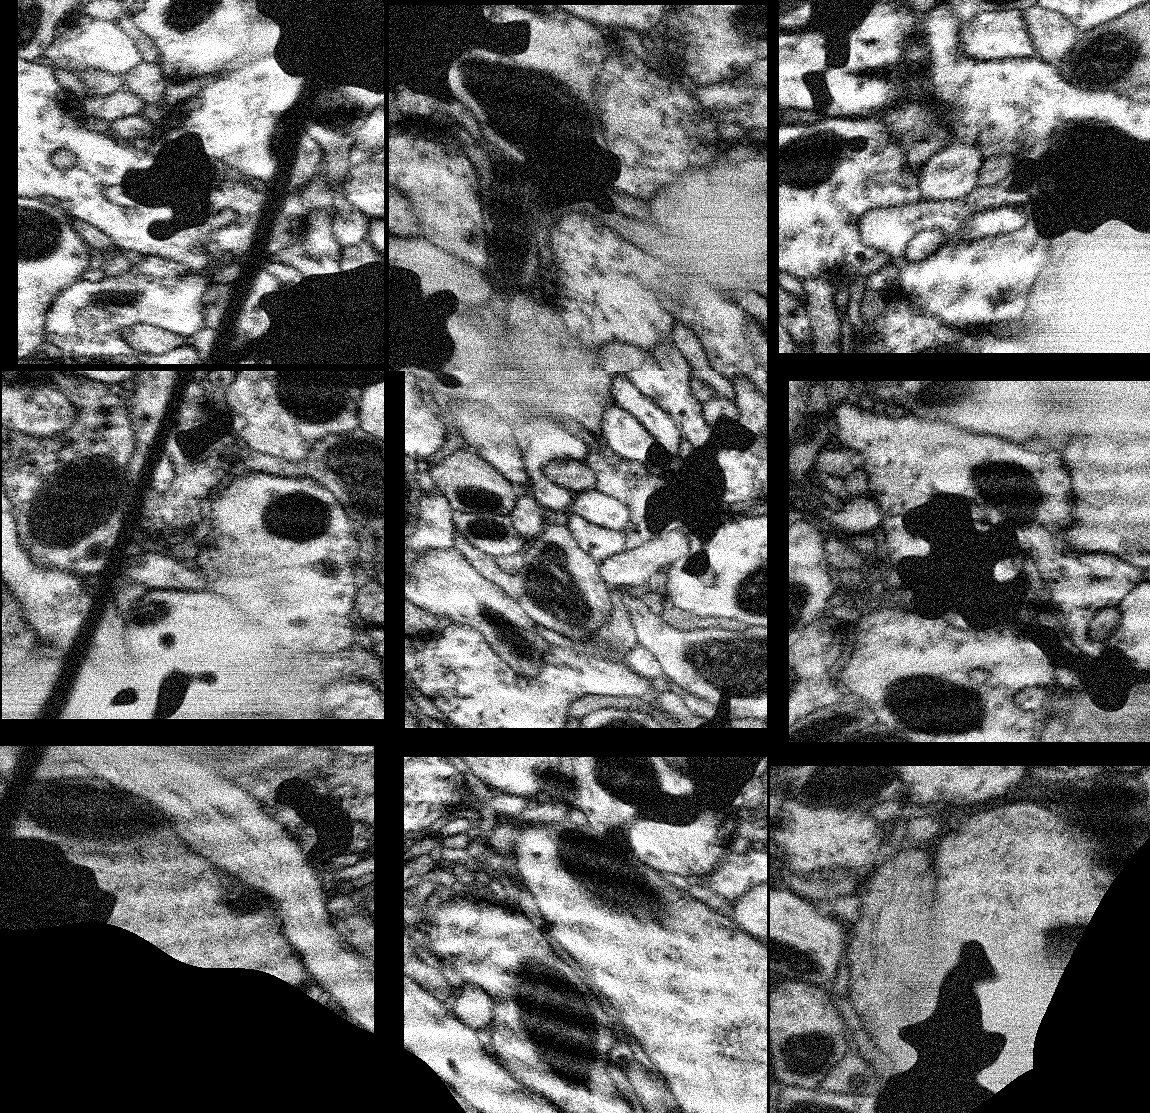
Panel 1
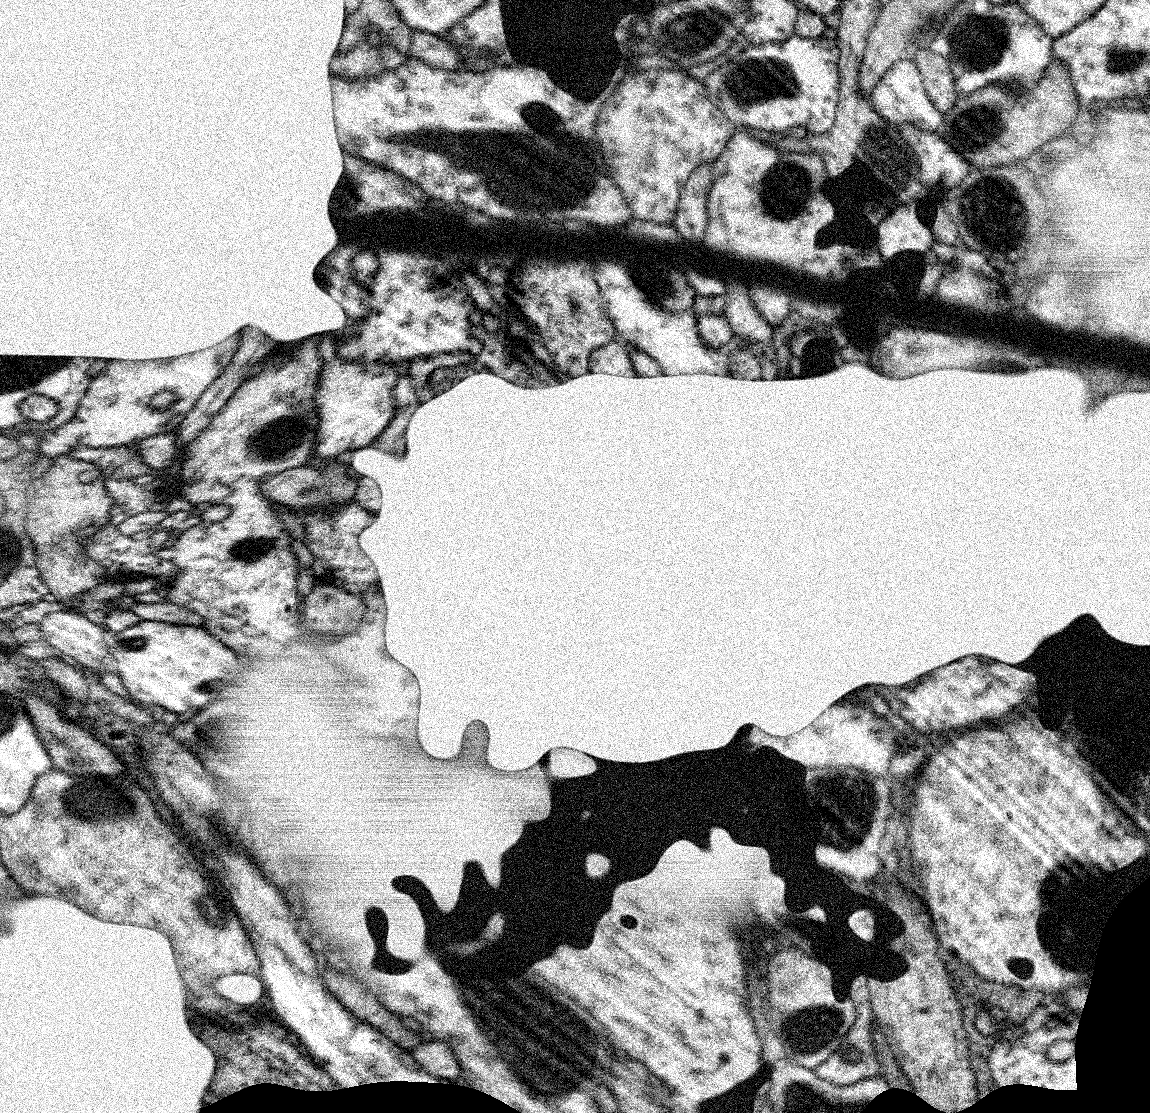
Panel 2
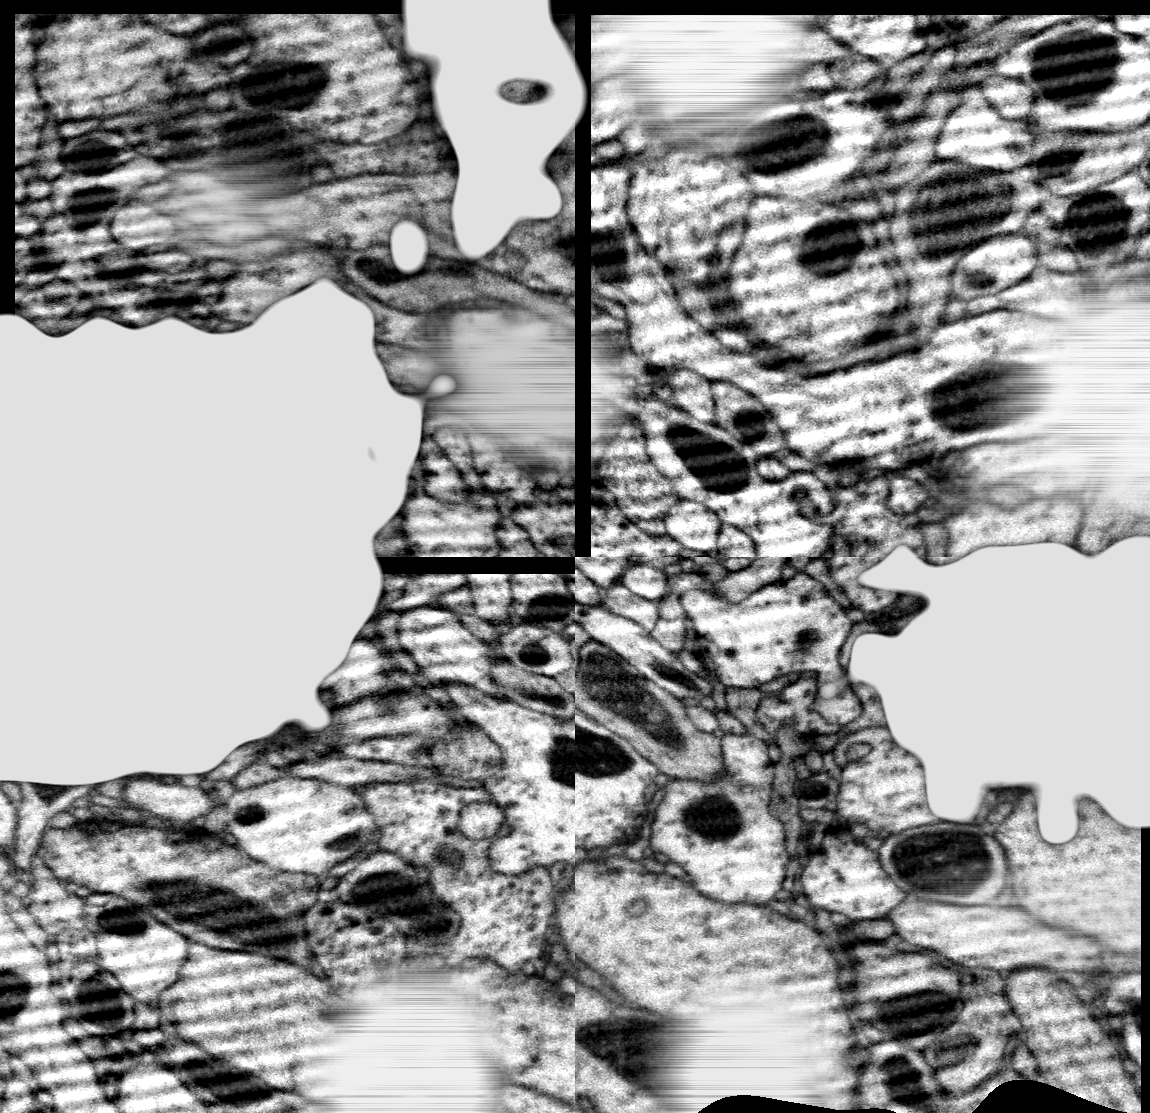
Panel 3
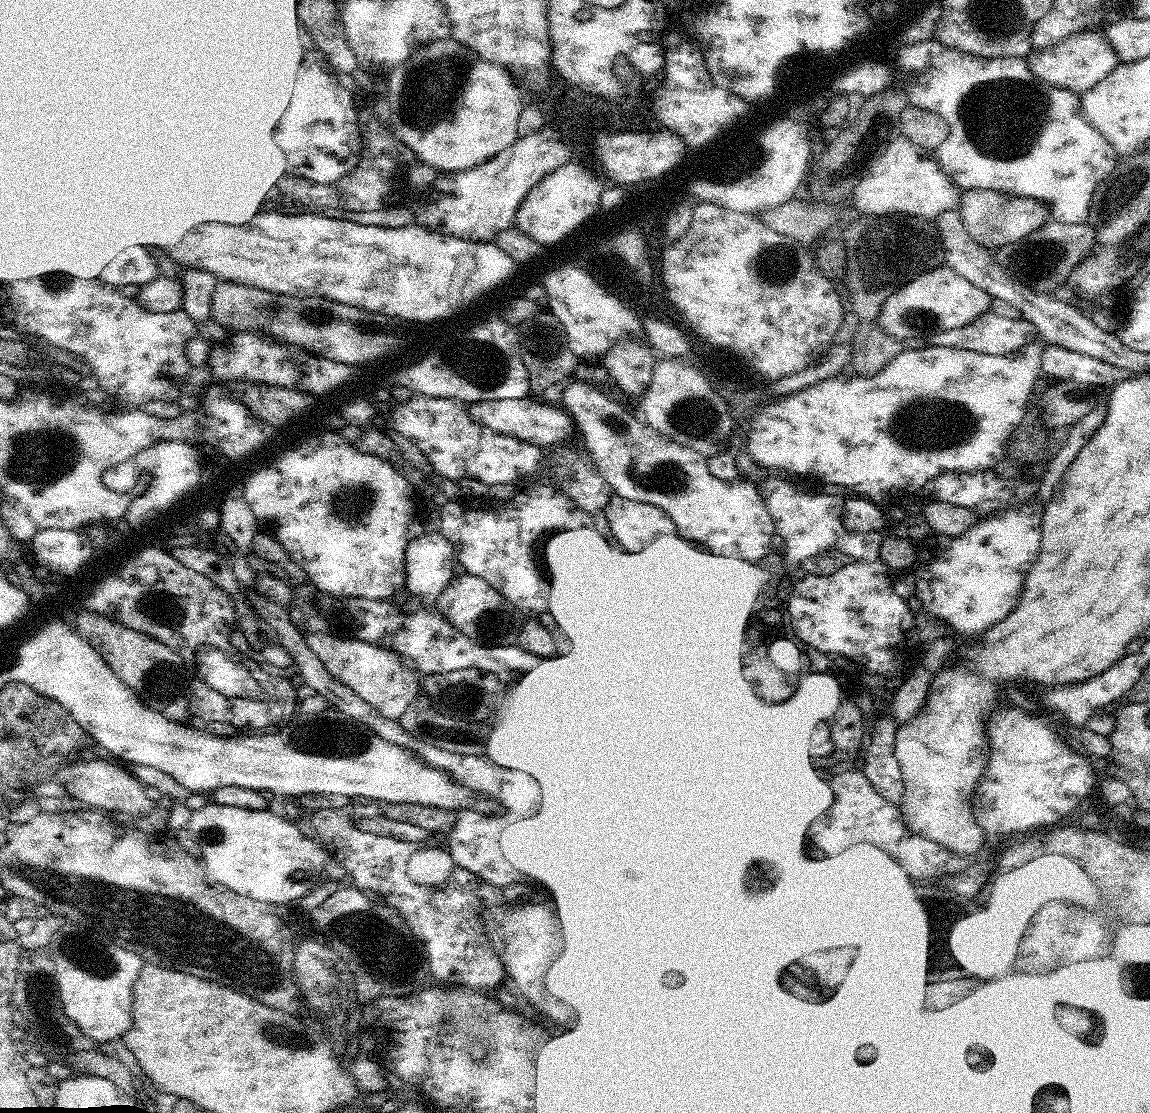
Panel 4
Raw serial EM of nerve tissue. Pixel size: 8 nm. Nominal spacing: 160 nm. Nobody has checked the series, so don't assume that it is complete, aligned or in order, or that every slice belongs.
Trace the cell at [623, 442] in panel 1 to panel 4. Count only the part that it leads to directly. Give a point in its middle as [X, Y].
[642, 529]

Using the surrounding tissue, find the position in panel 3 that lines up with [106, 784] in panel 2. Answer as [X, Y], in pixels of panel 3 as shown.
[250, 947]

